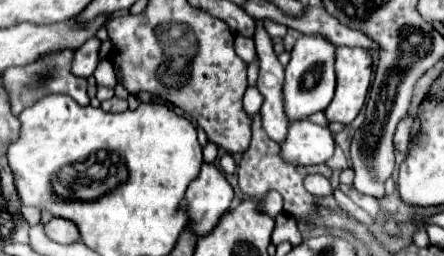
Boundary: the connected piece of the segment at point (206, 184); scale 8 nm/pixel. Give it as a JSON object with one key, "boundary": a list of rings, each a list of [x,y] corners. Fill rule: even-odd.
{"boundary":[[[202,162],[200,174],[190,182],[186,192],[188,220],[194,222],[196,234],[210,232],[222,214],[228,212],[234,190],[214,162]]]}

